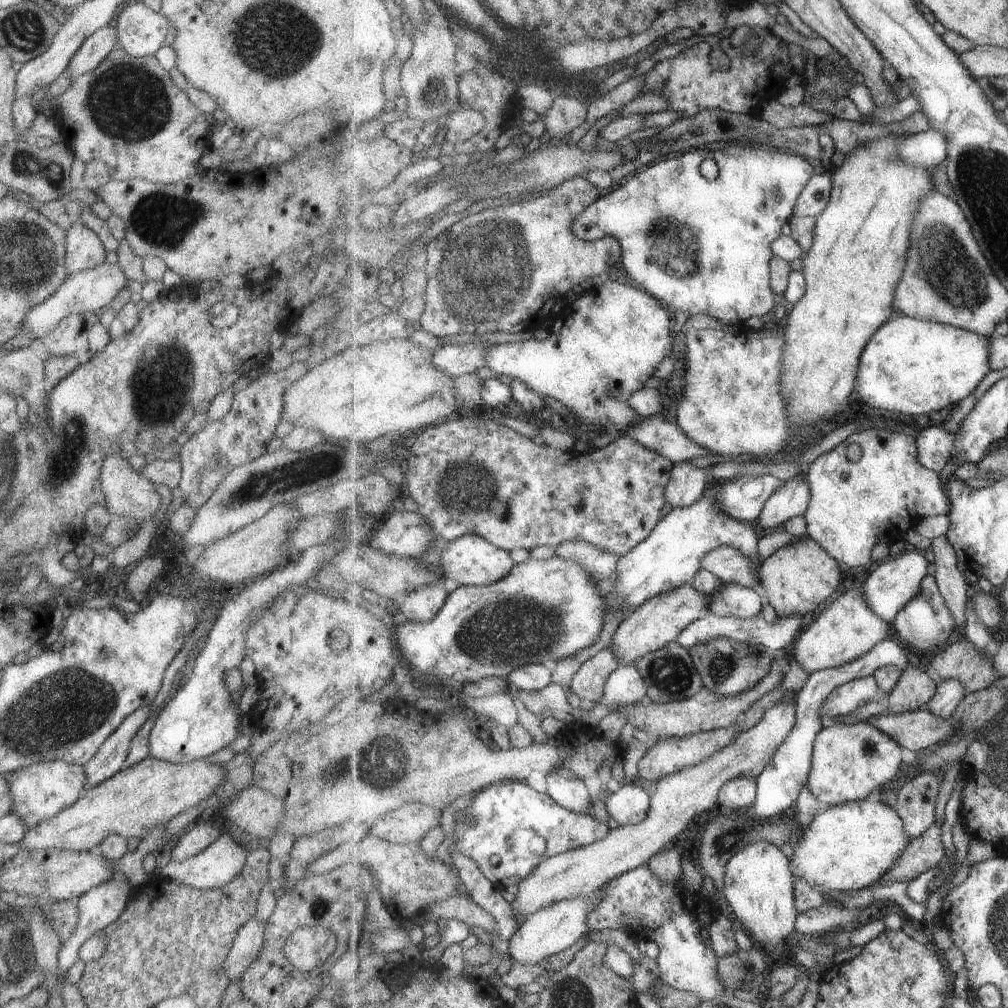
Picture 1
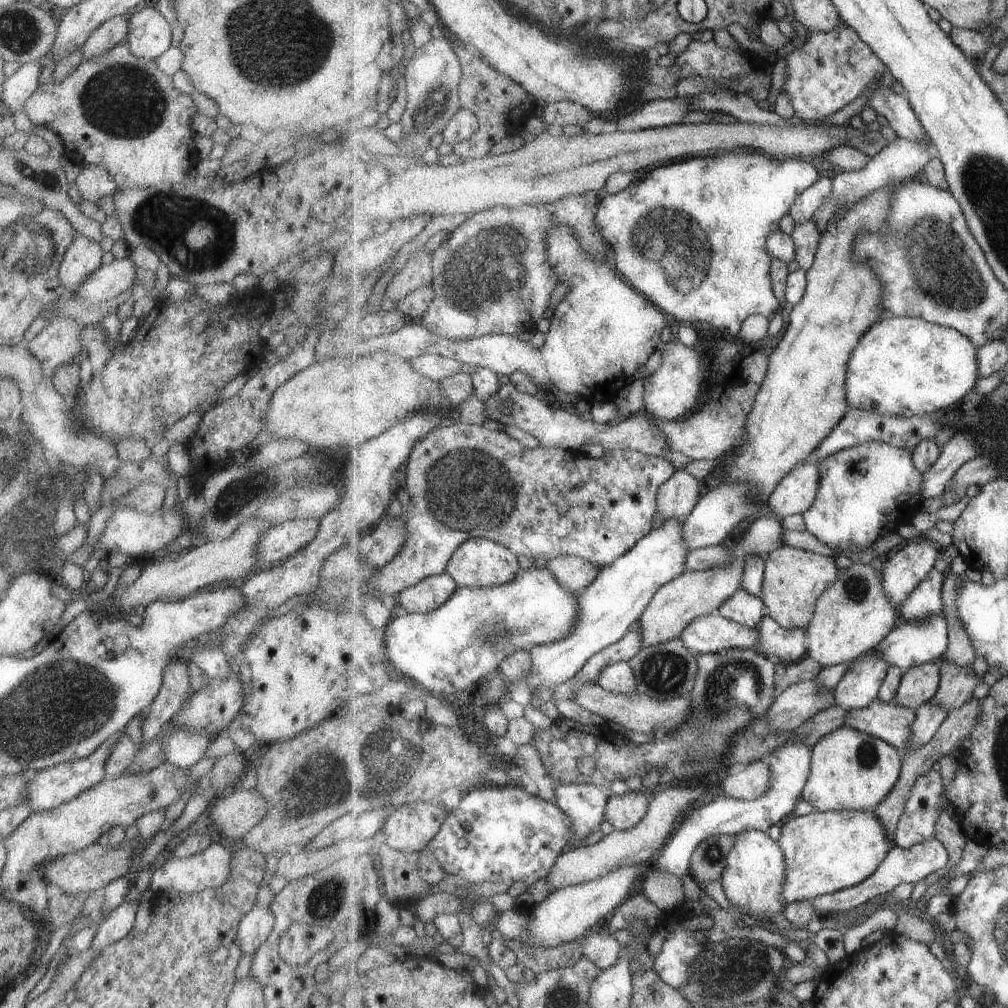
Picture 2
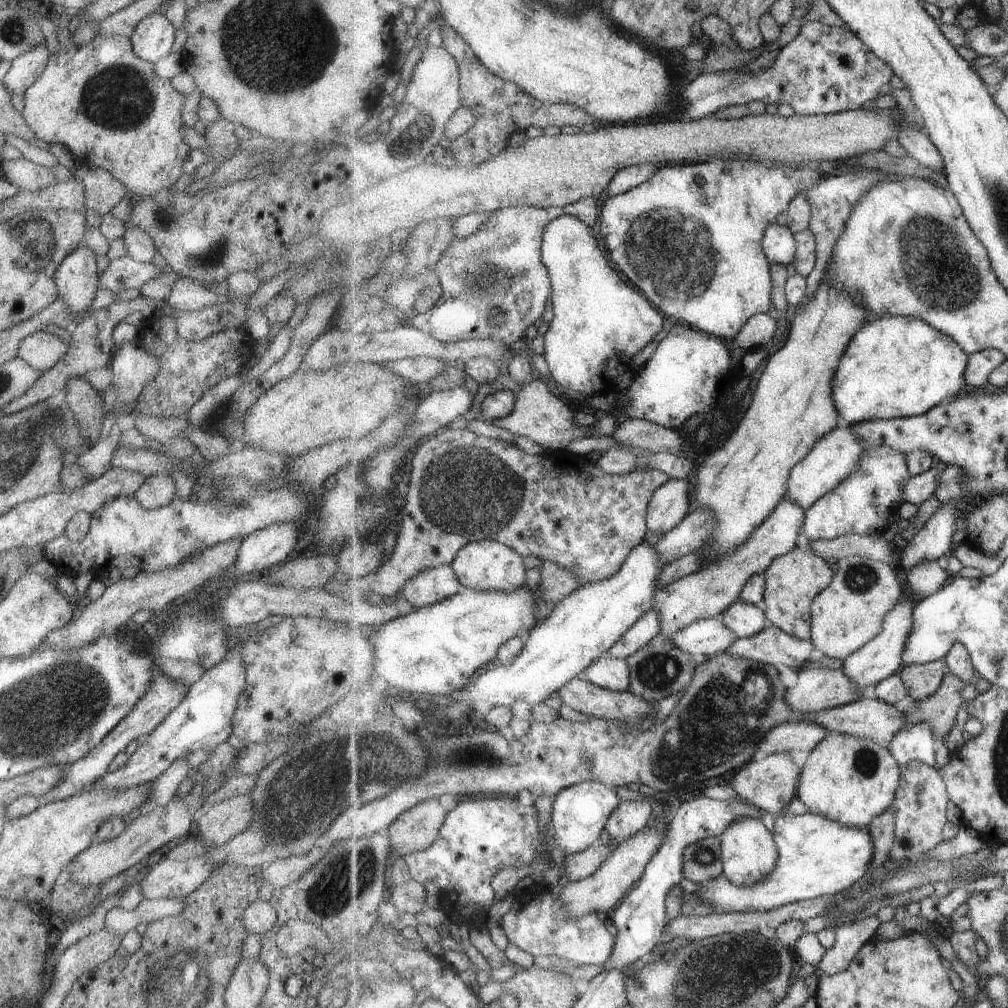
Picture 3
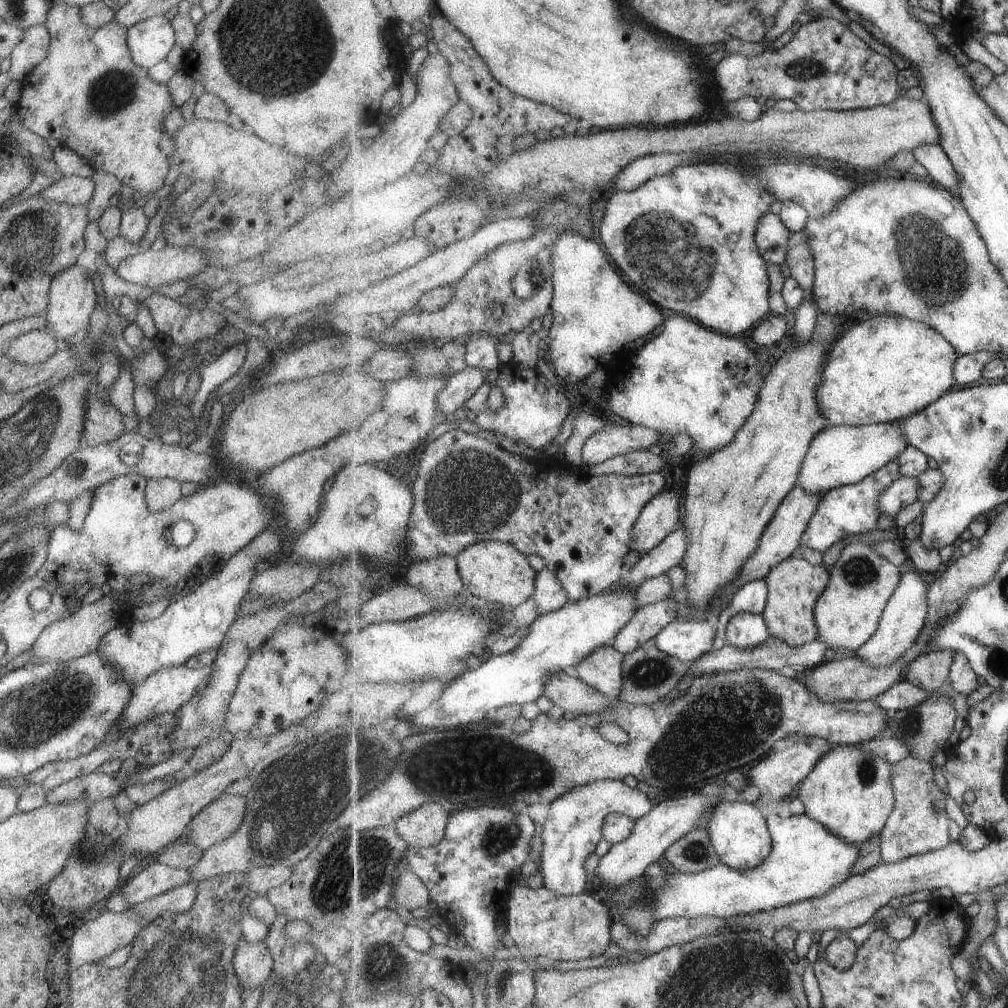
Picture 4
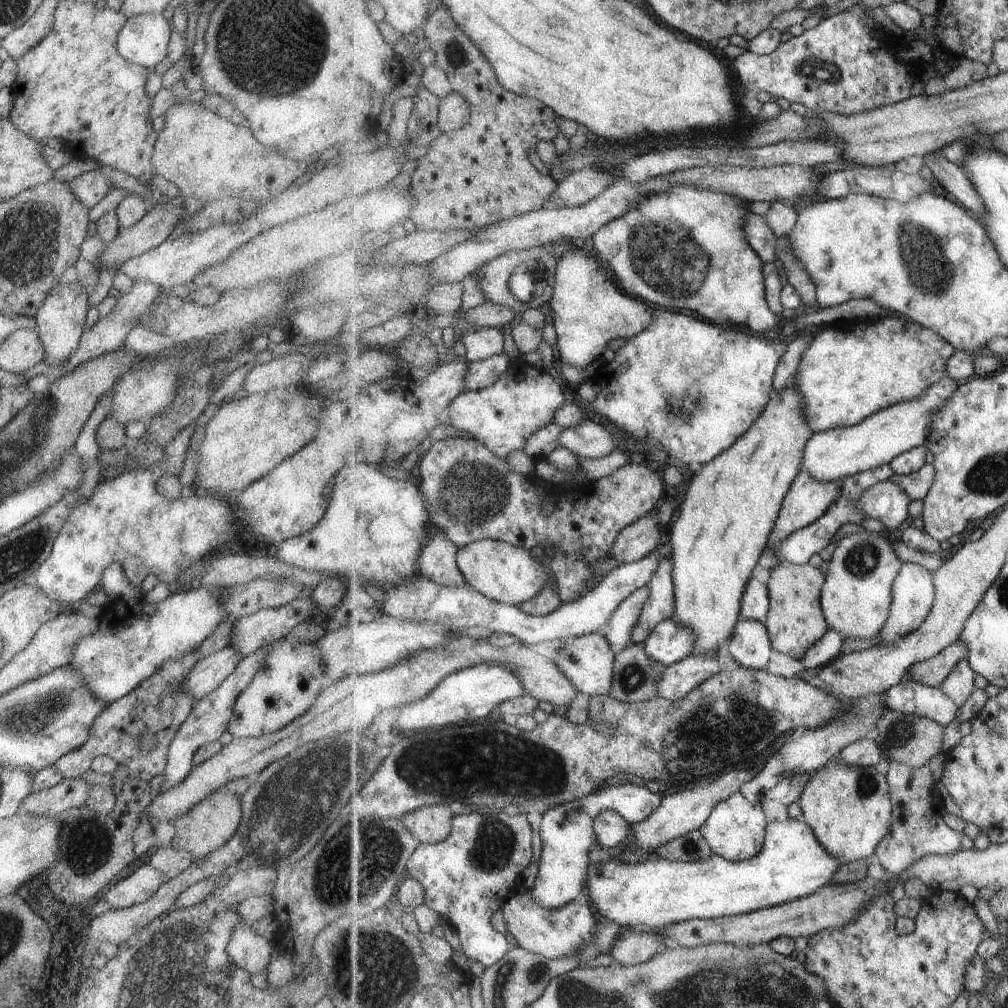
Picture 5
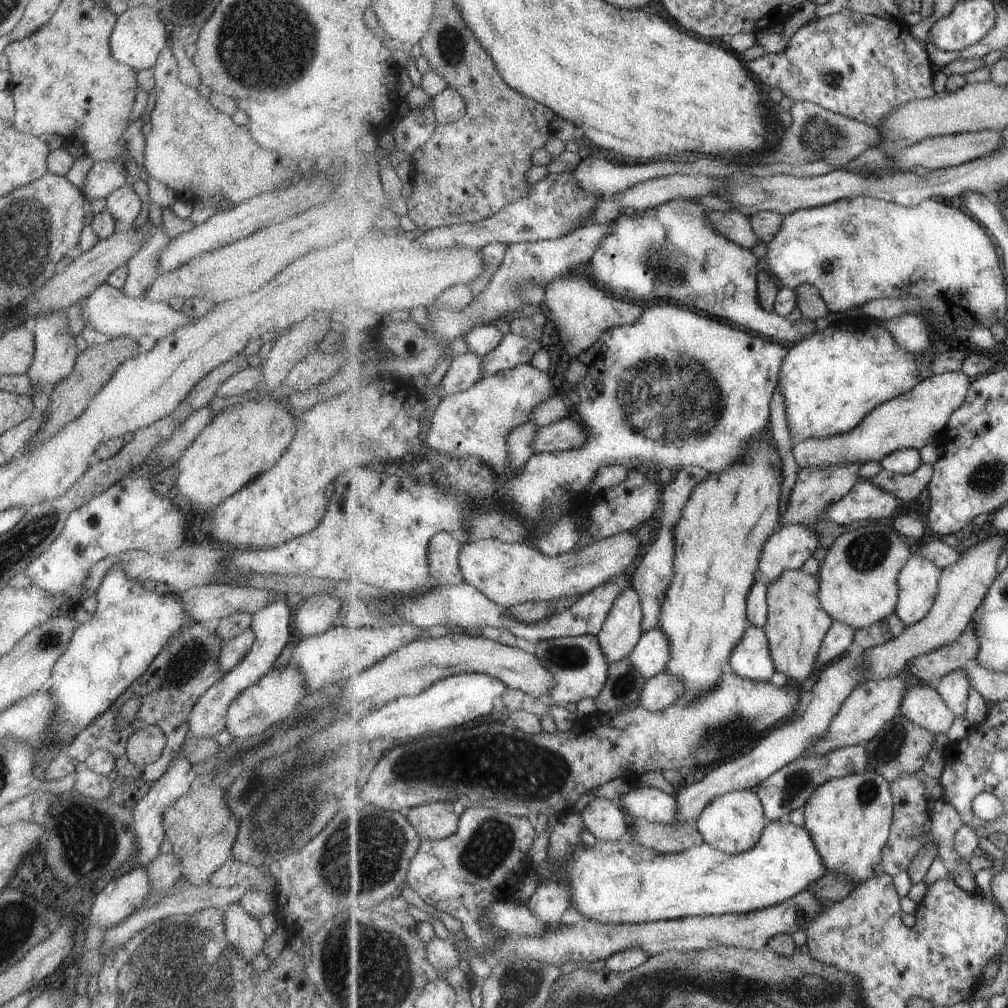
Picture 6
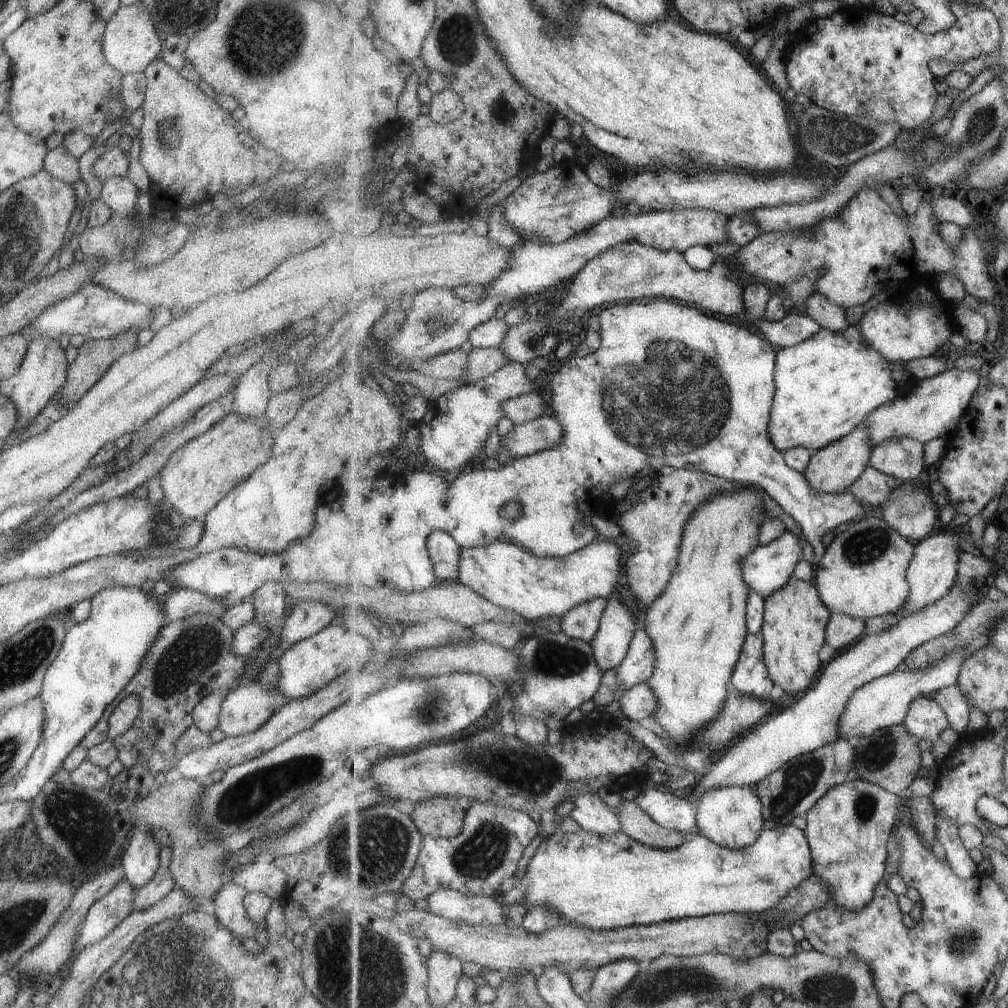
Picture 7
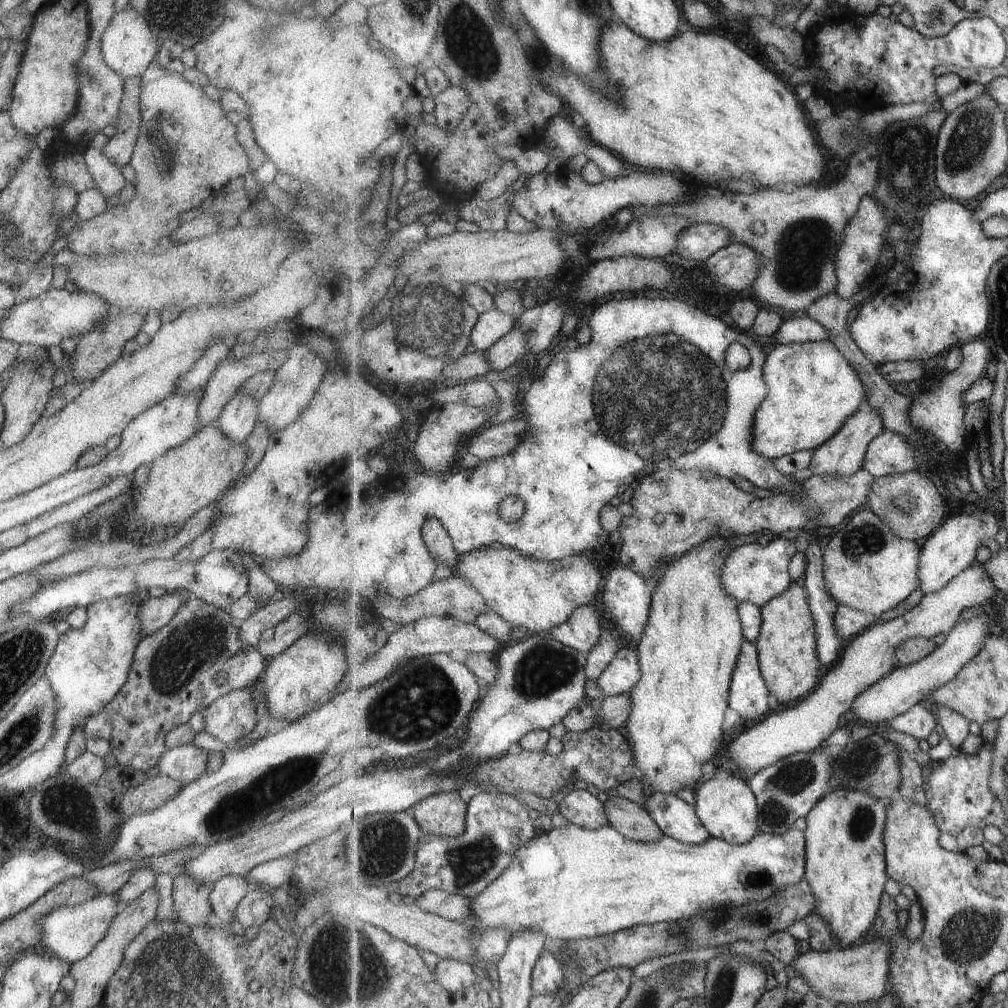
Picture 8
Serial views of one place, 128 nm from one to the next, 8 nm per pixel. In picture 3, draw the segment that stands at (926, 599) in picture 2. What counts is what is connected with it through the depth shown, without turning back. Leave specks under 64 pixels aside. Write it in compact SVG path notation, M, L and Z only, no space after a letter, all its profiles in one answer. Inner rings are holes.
M931 560L921 562L909 570L905 584L912 594L912 599L918 603L943 588L949 577L950 574L939 566L937 560Z

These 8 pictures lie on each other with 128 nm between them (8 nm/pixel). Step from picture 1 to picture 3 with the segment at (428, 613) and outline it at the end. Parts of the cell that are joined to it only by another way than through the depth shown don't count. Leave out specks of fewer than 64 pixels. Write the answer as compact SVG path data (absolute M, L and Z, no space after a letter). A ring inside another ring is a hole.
M451 564L423 570L402 590L404 598L414 609L433 606L463 589L460 578Z

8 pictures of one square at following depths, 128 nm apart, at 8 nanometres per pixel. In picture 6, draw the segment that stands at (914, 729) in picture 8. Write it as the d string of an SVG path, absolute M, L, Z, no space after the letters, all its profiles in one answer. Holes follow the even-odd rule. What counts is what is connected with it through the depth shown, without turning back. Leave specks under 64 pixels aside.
M908 685L906 698L901 702L901 713L933 734L945 734L953 726L956 715L947 706L938 688L929 685Z

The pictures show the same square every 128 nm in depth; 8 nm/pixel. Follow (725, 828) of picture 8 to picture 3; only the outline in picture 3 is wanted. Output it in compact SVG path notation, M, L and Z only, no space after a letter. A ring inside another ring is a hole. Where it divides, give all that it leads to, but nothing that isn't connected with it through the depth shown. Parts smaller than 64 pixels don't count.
M739 818L729 824L729 828L720 836L722 838L722 858L724 862L724 876L733 884L751 888L757 886L763 878L769 878L777 868L780 860L780 848L777 846L775 834L756 818Z

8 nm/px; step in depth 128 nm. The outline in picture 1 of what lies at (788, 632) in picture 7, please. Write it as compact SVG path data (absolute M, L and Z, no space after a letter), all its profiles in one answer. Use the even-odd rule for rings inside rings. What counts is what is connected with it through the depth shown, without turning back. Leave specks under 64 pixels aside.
M811 536L791 542L775 551L763 562L760 570L761 585L767 593L768 603L773 604L781 618L803 616L815 612L831 594L844 587L845 580L839 570L839 561Z

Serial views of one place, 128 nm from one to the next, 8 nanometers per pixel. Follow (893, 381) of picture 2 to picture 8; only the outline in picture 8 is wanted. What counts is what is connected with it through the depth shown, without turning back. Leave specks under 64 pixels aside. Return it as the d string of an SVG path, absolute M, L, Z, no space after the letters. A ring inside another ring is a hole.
M830 339L821 342L805 341L776 345L765 362L764 374L769 386L769 396L757 410L756 428L753 429L753 448L757 450L757 454L775 460L797 451L813 452L831 440L844 428L845 422L859 410L861 402L867 402L866 391L870 391L861 383L861 374L857 374L857 368Z

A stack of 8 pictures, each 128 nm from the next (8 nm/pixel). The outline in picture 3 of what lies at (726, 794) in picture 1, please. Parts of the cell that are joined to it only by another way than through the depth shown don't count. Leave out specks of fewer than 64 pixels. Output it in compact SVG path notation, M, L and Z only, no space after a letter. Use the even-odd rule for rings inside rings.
M773 753L767 758L754 760L743 766L731 780L731 786L745 800L777 816L797 796L801 774L802 768L791 754Z

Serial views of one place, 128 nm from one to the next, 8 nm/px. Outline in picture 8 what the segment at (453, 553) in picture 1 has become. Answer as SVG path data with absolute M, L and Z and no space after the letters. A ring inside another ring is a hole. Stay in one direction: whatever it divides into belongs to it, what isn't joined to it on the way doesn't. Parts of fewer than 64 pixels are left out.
M498 544L481 547L460 554L457 572L475 586L486 598L493 611L511 622L515 627L523 626L528 634L549 632L553 627L567 622L580 606L599 602L603 588L601 577L605 574L600 573L599 563L596 563L598 562L597 557L593 556L593 553L581 553L554 561L542 561L522 553L515 548L499 546Z

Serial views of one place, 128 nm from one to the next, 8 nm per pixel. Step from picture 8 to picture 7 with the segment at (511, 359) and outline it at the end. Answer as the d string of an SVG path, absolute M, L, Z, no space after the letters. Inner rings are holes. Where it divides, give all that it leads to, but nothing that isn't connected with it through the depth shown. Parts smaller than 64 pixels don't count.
M474 347L469 353L470 366L467 368L467 374L459 380L468 383L477 383L483 378L487 378L495 371L503 368L510 360L505 354L504 348L479 348Z

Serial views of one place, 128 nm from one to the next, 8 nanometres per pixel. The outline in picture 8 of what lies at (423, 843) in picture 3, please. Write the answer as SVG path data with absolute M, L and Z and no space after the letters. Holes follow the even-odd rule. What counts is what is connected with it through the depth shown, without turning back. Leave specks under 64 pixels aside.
M441 792L420 800L412 813L423 834L456 837L465 832L468 804L458 792Z

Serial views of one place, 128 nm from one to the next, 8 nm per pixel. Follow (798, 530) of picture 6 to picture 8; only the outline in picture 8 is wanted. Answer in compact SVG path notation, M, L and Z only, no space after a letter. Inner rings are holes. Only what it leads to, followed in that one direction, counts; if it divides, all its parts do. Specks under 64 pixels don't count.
M774 536L770 543L762 546L758 543L747 543L737 547L733 554L729 554L725 562L724 579L725 588L737 602L753 602L764 607L778 594L785 592L794 582L789 574L789 562L797 554L795 540Z

